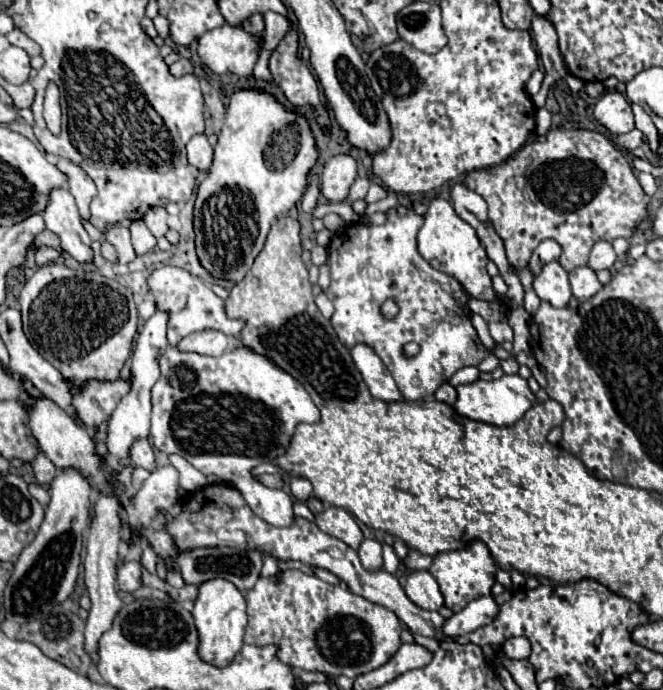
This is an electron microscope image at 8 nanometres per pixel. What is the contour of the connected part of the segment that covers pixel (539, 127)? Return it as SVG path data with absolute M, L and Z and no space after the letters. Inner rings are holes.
M546 108L538 109L535 113L535 134L537 136L544 136L551 128L552 125L552 113Z

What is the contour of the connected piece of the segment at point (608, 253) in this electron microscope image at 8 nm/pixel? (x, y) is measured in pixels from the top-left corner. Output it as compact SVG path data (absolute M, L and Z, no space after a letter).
M599 240L595 242L593 250L591 250L591 256L589 256L589 268L591 270L603 270L603 268L613 268L613 262L615 262L615 250L611 246L611 242L607 240Z

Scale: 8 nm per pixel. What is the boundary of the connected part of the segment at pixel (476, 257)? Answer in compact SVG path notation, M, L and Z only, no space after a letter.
M435 198L425 212L425 224L419 230L417 236L417 246L421 256L439 272L449 274L451 278L455 278L463 290L477 300L497 300L493 284L491 284L491 276L485 270L485 264L489 262L485 248L481 246L477 232L457 216L457 212L453 210L451 202L443 200L443 198Z

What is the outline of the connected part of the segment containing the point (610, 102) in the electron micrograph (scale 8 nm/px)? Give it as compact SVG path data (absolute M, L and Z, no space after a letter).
M609 90L603 94L603 98L595 104L593 116L611 132L611 134L625 134L635 128L633 112L629 102L623 94Z

